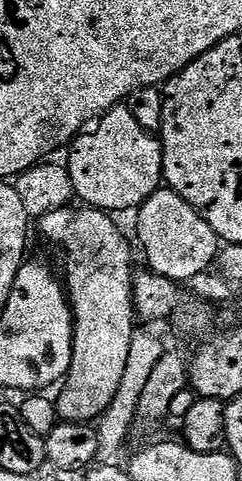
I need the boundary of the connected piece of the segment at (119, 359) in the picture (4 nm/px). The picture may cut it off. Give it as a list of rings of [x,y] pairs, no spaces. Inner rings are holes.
[[[68,207],[45,215],[38,222],[39,229],[55,245],[63,248],[67,256],[65,288],[69,294],[75,319],[75,346],[71,371],[65,378],[67,397],[58,398],[57,408],[64,421],[86,421],[95,423],[113,403],[121,379],[124,378],[125,363],[128,362],[130,344],[137,328],[135,312],[135,273],[131,269],[131,245],[112,214],[90,207]]]

